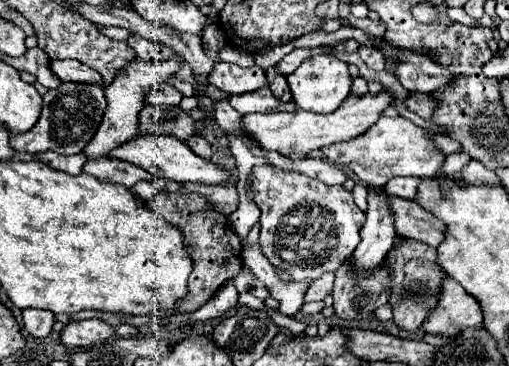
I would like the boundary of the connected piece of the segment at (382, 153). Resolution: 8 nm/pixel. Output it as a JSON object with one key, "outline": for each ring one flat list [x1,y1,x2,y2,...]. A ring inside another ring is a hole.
{"outline":[[379,118,377,126,369,134,361,134,351,142,339,142,335,146,323,148,327,162,347,170,355,182,365,182,373,186,385,186,395,176,417,176,433,178,445,162,445,154,435,146,425,128,415,126,407,118]]}

